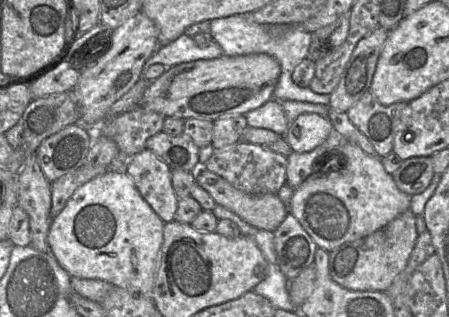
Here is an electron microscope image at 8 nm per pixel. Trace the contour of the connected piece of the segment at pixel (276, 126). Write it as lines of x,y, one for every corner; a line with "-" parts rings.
270,99
259,108
249,111
245,117
249,127
268,129
281,136
285,135
290,125
281,102
276,99

